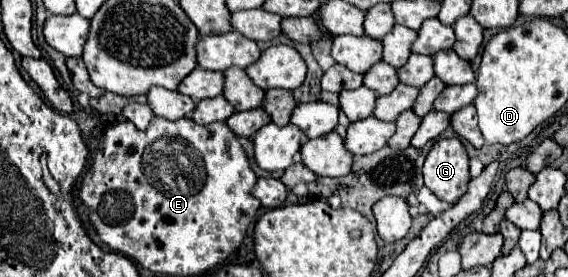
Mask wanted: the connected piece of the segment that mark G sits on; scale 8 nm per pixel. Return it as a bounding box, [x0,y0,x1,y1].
[423,138,469,204]

